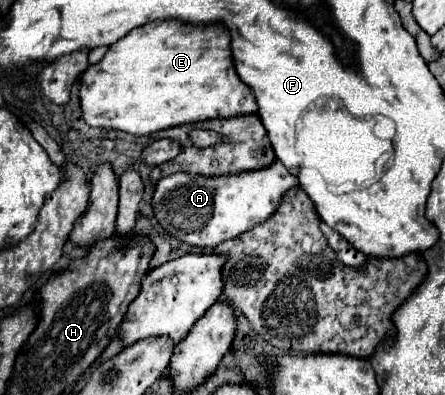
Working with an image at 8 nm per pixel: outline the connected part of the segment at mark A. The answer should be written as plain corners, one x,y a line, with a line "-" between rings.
274,162
266,170
238,176
204,178
192,174
172,174
156,184
152,210
158,224
172,238
190,246
214,248
220,242
232,240
268,220
278,210
282,196
294,186
298,186
296,176
292,176
280,162

